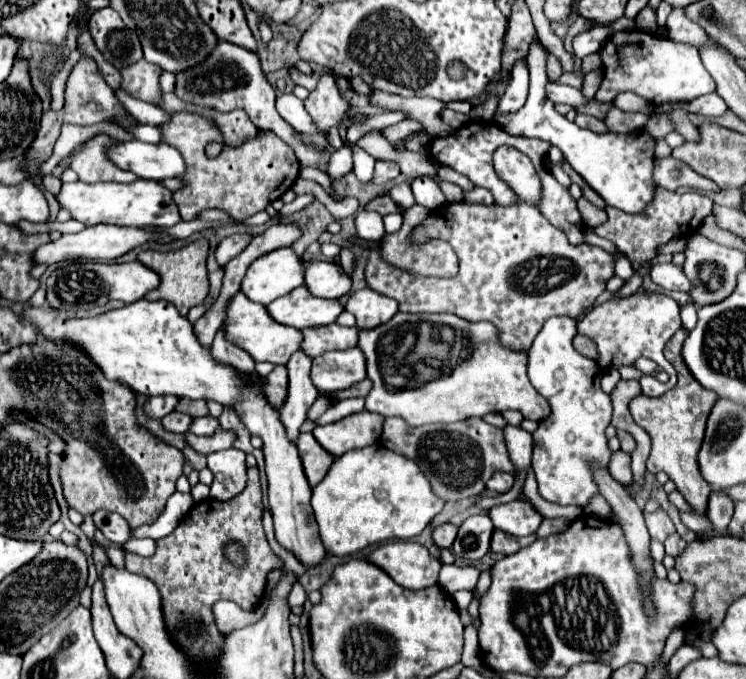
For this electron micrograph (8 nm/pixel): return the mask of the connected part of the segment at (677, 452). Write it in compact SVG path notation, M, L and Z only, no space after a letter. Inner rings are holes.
M680 329L664 347L664 357L674 365L674 369L678 371L678 383L672 391L664 393L662 397L649 397L644 394L638 395L632 403L630 403L630 413L634 417L634 421L644 427L650 437L652 437L652 451L650 457L646 461L646 469L650 473L658 473L664 471L676 485L676 489L684 495L684 499L690 503L690 507L694 509L694 513L698 515L706 515L708 509L708 497L712 493L712 487L708 485L708 481L704 481L704 477L700 475L698 469L698 451L702 445L702 437L704 437L704 427L706 427L706 419L710 415L710 409L716 401L716 393L704 389L690 373L688 367L684 365L684 361L680 359L682 353L682 343L686 339L686 331Z

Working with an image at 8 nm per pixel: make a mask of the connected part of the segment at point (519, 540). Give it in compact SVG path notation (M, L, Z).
M494 531L494 535L492 535L492 551L502 553L502 555L512 555L512 553L532 545L534 541L536 541L536 535L512 537L512 535L506 535L502 531Z

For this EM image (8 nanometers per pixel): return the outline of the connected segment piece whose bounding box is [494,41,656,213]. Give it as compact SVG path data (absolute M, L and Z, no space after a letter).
M536 41L532 43L532 49L528 53L528 67L530 67L530 95L526 105L516 113L494 115L494 123L500 125L508 135L514 137L536 137L550 141L556 145L566 161L574 167L576 173L584 177L584 181L606 201L606 205L612 205L616 209L622 209L626 213L640 213L654 195L654 145L656 139L646 131L634 131L634 133L604 133L598 135L588 129L580 129L576 123L568 121L564 115L560 115L554 109L554 103L546 99L546 55Z

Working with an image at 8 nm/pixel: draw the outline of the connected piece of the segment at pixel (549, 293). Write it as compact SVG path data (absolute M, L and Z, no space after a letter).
M500 147L494 153L494 169L498 177L516 193L516 203L502 207L502 205L478 205L466 201L454 201L440 209L430 211L428 221L416 233L412 233L412 241L430 241L442 239L452 245L458 255L460 269L456 277L442 279L442 277L416 277L414 273L404 273L394 265L388 265L380 257L380 243L370 249L368 265L366 265L366 283L380 295L392 297L400 303L400 311L404 313L454 313L466 321L492 321L500 331L502 345L522 351L530 349L536 333L540 333L546 319L552 315L568 315L580 317L584 315L596 301L596 297L606 289L608 279L614 275L614 259L600 247L594 245L580 245L572 247L564 233L548 223L548 219L540 213L538 204L542 195L540 177L528 161L524 153L512 147Z

